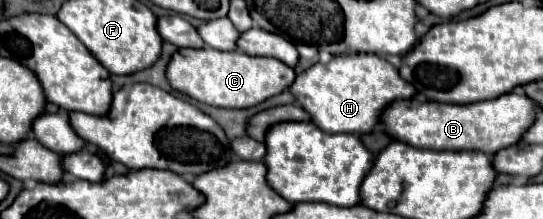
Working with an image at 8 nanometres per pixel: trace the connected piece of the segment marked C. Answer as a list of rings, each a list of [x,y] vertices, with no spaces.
[[[178,48],[168,62],[168,82],[198,102],[222,108],[248,108],[282,92],[294,82],[296,74],[290,66],[276,58],[248,56],[242,52],[220,52],[214,48]]]

